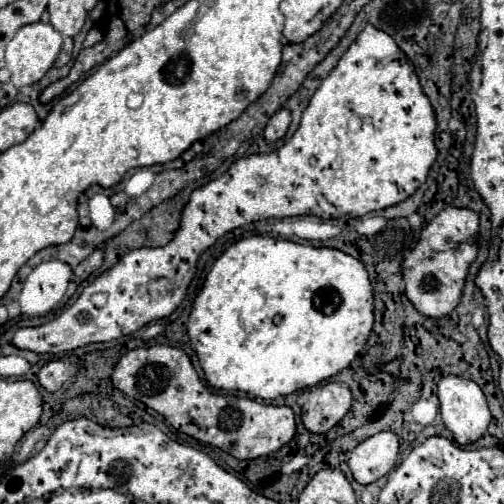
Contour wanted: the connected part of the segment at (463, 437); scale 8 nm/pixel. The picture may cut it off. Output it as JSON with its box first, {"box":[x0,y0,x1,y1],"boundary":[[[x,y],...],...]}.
{"box":[437,375,491,445],"boundary":[[[445,375],[437,385],[437,397],[439,397],[439,405],[441,405],[443,423],[453,433],[453,437],[459,445],[473,443],[485,435],[487,425],[491,421],[491,413],[489,413],[485,395],[475,381],[469,381],[469,379],[457,377],[457,375]]]}

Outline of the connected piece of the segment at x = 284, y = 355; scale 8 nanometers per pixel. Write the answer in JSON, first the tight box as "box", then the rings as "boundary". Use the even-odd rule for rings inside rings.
{"box":[187,235,373,401],"boundary":[[[263,235],[245,237],[225,249],[225,253],[213,263],[201,291],[197,293],[193,307],[191,307],[189,321],[187,321],[189,339],[197,351],[199,363],[205,371],[205,379],[209,381],[209,385],[213,385],[217,389],[227,389],[227,391],[245,391],[245,393],[251,393],[265,401],[272,401],[278,397],[314,387],[345,369],[363,349],[363,345],[371,333],[371,327],[373,327],[373,289],[371,289],[369,275],[361,261],[357,261],[355,257],[351,257],[339,249],[311,247],[311,245],[303,245],[303,243],[295,243],[295,241],[287,241],[287,239],[263,237]]]}

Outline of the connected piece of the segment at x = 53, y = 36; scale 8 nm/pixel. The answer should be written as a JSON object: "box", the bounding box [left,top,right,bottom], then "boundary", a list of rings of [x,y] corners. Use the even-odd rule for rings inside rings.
{"box":[5,21,63,87],"boundary":[[[41,21],[23,25],[5,47],[5,61],[7,61],[7,69],[11,73],[11,83],[15,87],[37,83],[47,73],[47,69],[55,63],[55,59],[61,51],[61,45],[63,45],[63,35],[57,33],[57,29],[53,29],[53,25],[41,23]]]}

